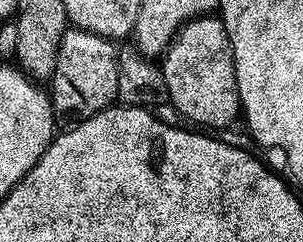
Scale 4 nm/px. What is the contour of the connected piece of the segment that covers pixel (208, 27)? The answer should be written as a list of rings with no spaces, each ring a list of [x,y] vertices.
[[[221,17],[191,18],[166,47],[160,65],[164,84],[168,84],[169,105],[175,106],[187,123],[210,132],[222,132],[218,130],[239,121],[242,101],[236,84],[232,44]]]

